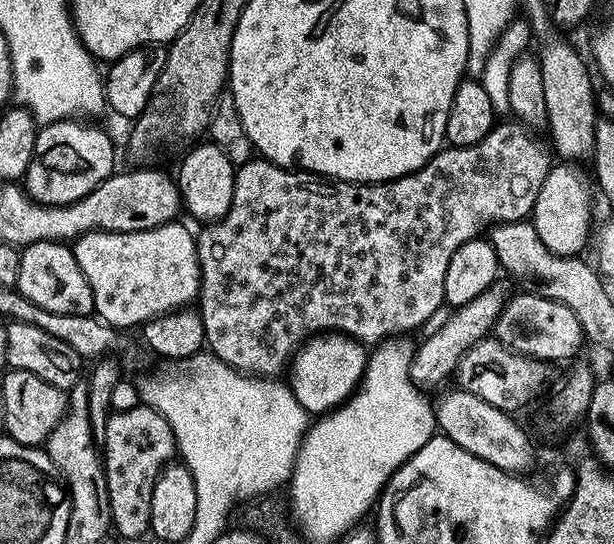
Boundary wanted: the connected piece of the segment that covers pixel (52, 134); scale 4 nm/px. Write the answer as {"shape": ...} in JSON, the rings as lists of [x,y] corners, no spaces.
{"shape":[[[51,120],[35,136],[35,155],[25,175],[25,189],[42,206],[68,206],[93,192],[102,182],[116,173],[115,146],[99,126],[90,126],[87,120]]]}

